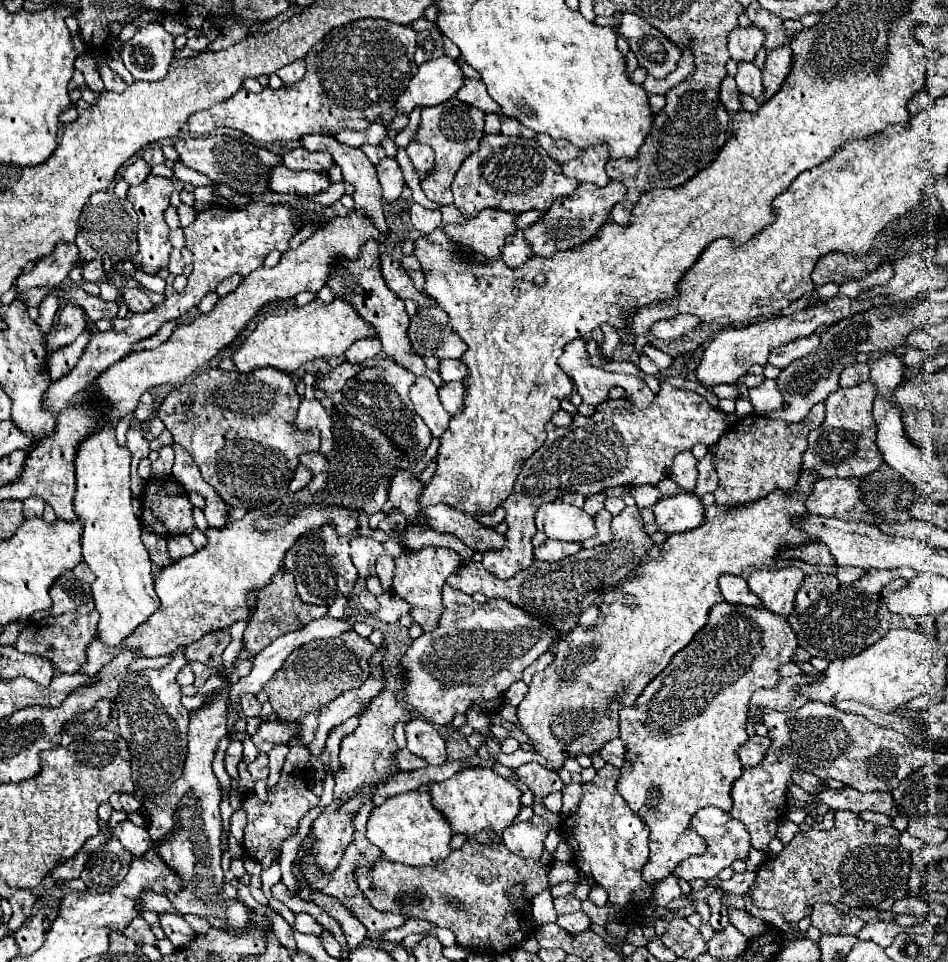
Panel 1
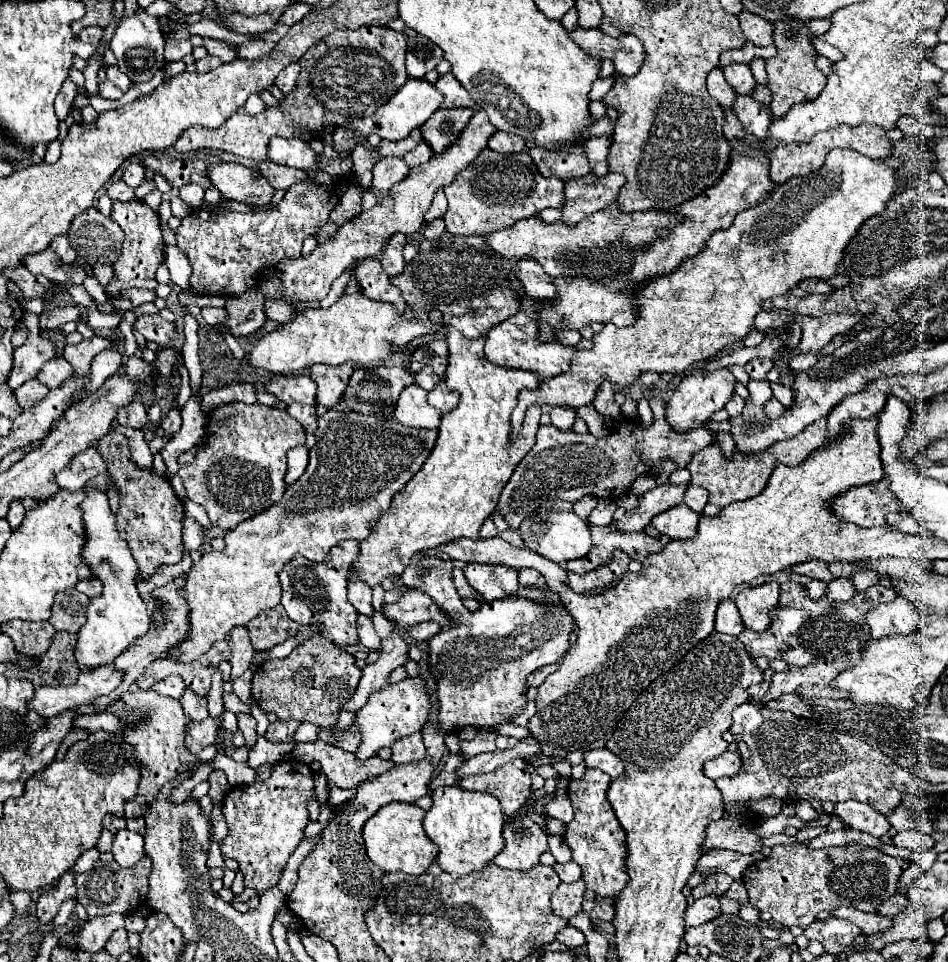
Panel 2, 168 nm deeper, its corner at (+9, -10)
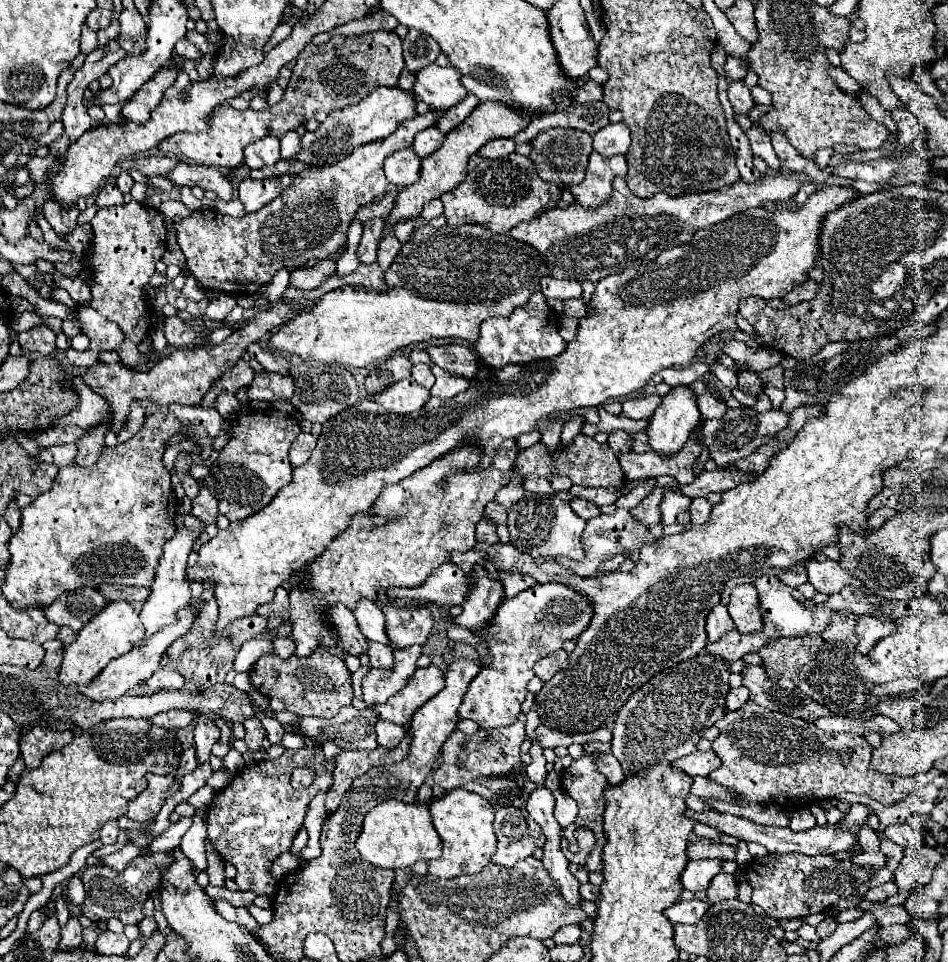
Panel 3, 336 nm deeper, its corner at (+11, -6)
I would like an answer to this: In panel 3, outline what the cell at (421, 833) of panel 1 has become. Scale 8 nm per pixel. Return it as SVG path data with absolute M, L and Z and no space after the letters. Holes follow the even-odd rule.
M385 800L371 808L363 818L361 834L355 840L357 852L377 868L403 868L413 866L419 860L435 860L441 856L441 838L433 828L431 814L425 804L403 804L397 800Z

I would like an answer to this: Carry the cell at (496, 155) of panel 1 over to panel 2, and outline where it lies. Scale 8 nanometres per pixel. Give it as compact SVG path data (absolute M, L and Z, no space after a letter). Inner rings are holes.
M485 148L455 180L443 188L449 208L443 216L445 226L457 236L483 236L515 224L521 218L531 218L543 208L563 208L565 194L559 178L543 178L527 152L499 154Z

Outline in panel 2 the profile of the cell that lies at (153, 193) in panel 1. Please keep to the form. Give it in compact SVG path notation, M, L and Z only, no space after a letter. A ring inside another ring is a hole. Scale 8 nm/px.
M133 198L129 202L115 202L111 216L123 228L125 244L123 244L123 254L119 256L117 264L113 264L115 276L105 286L107 294L111 298L117 298L119 290L123 290L123 288L131 288L131 286L137 286L137 288L157 288L155 270L163 262L163 248L165 248L165 242L163 242L163 236L161 236L159 214L151 206L147 206L145 200Z

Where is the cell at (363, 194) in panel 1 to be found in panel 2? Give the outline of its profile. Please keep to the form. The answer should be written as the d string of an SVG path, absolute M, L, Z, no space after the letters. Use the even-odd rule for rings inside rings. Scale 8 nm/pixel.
M275 136L273 140L269 140L269 160L283 164L283 166L291 166L291 168L299 168L299 170L317 170L319 168L319 154L315 154L309 144L301 138L279 138Z

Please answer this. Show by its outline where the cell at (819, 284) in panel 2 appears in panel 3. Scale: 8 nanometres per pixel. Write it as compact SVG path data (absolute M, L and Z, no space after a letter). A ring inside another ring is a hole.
M807 280L807 282L803 282L803 284L797 284L791 292L787 292L787 294L783 296L783 302L785 302L787 306L795 306L795 304L799 304L799 302L811 300L813 294L815 294L815 290L817 290L817 282Z

